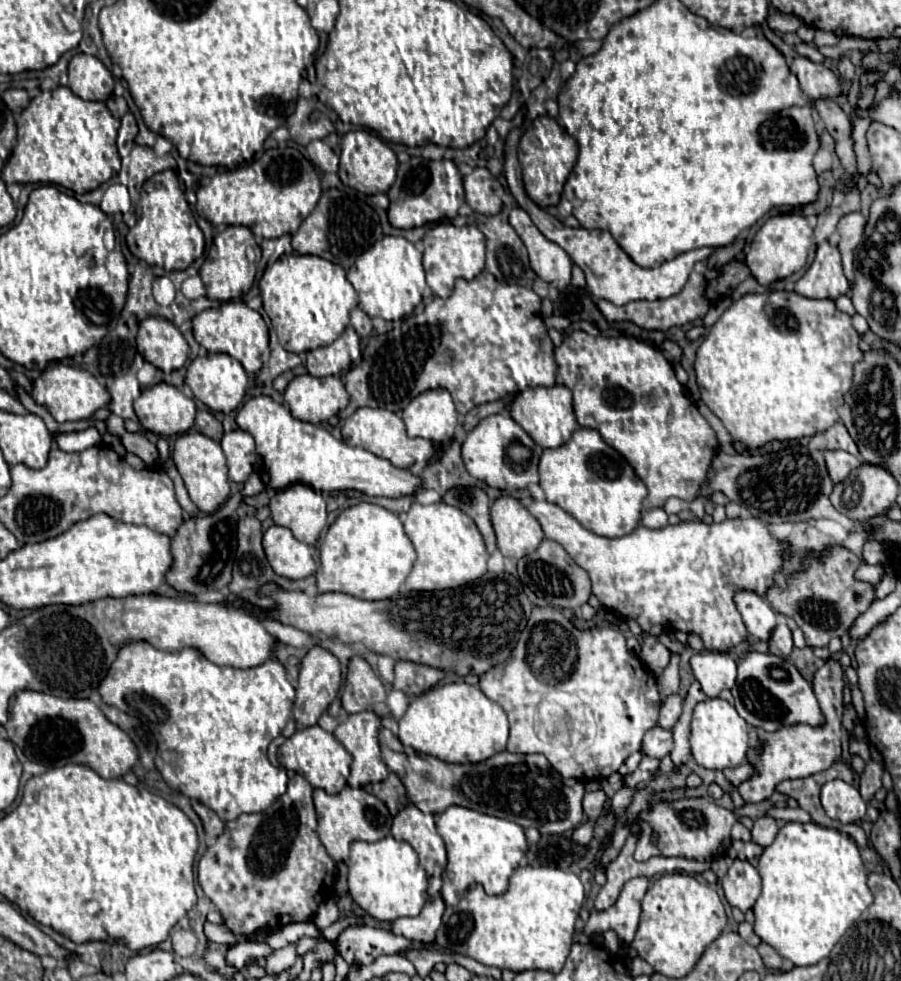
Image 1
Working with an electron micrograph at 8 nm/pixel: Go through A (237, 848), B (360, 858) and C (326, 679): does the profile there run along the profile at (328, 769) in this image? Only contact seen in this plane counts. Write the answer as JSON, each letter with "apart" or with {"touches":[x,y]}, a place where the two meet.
{"A":{"touches":[303,777]},"B":"apart","C":{"touches":[308,726]}}

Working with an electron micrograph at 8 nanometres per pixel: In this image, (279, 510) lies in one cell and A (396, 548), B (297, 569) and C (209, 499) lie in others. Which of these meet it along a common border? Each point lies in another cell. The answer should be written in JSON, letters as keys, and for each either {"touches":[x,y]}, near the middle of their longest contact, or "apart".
{"A":{"touches":[322,533]},"B":{"touches":[294,535]},"C":"apart"}

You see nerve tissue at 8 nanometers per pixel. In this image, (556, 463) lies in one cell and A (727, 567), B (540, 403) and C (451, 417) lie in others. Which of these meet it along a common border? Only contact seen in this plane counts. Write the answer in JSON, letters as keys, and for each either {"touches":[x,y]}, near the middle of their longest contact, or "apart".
{"A":{"touches":[586,527]},"B":{"touches":[563,443]},"C":"apart"}

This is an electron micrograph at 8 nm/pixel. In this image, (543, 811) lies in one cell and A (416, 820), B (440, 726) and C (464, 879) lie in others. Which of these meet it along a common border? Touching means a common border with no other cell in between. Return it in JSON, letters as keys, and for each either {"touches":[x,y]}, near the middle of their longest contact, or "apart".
{"A":{"touches":[422,810]},"B":{"touches":[442,758]},"C":{"touches":[483,813]}}

